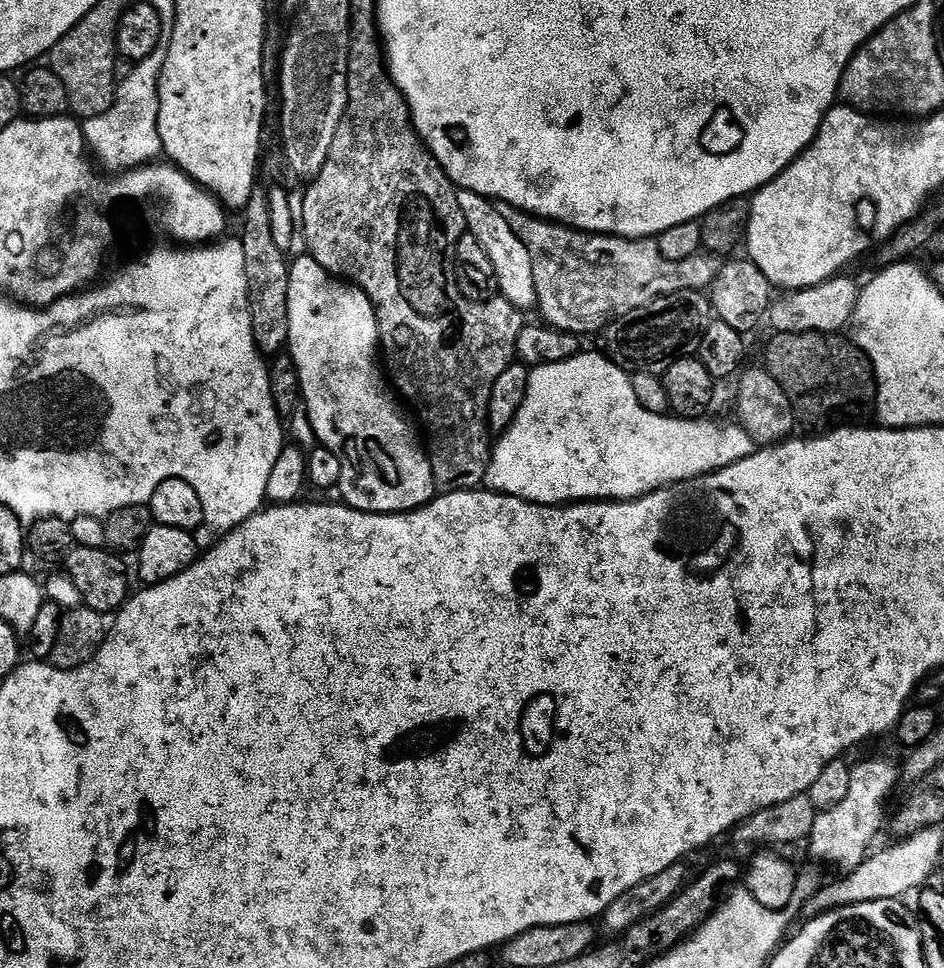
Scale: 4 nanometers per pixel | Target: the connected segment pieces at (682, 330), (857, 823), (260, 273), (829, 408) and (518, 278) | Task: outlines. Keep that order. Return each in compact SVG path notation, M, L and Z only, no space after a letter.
M679 292L673 296L664 296L661 300L634 310L628 316L622 317L621 320L615 320L609 328L604 329L602 352L608 359L613 360L623 372L654 374L663 377L664 372L670 370L670 366L674 366L674 362L687 360L699 353L702 346L702 334L706 334L713 319L712 302L704 292Z
M864 760L860 765L852 768L850 774L850 787L847 788L846 798L832 808L821 811L814 822L814 830L810 837L812 856L816 860L825 860L836 868L853 870L873 851L872 843L880 832L880 827L885 827L886 812L884 807L888 798L901 783L901 769L886 760Z
M263 191L252 193L250 202L242 210L244 236L239 237L246 254L246 286L250 302L250 326L254 330L256 349L272 358L285 351L288 342L288 269L286 253L278 250L270 226L270 206Z
M807 332L806 334L773 335L768 344L768 361L766 367L786 390L786 398L792 403L792 413L801 425L828 424L824 426L856 426L870 416L870 409L876 403L876 376L872 372L872 364L867 356L856 347L851 339L843 340L840 334L825 334L823 332Z
M463 190L457 191L456 197L458 206L462 209L466 232L478 240L479 245L486 250L491 265L494 266L499 295L521 310L535 309L534 262L530 262L530 250L526 250L526 246L522 246L522 238L518 238L518 234L514 234L514 230L510 230L506 218L502 218L502 214L498 214L493 201Z

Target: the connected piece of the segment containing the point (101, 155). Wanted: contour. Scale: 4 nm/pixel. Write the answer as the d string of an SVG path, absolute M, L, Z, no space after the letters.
M161 46L154 50L154 54L150 54L150 58L139 61L133 67L130 78L119 81L116 101L110 106L110 110L106 110L106 114L96 116L92 120L83 121L87 151L97 161L100 159L108 167L105 169L109 173L143 168L145 164L153 163L161 155L158 134L158 82L167 53L167 47Z

